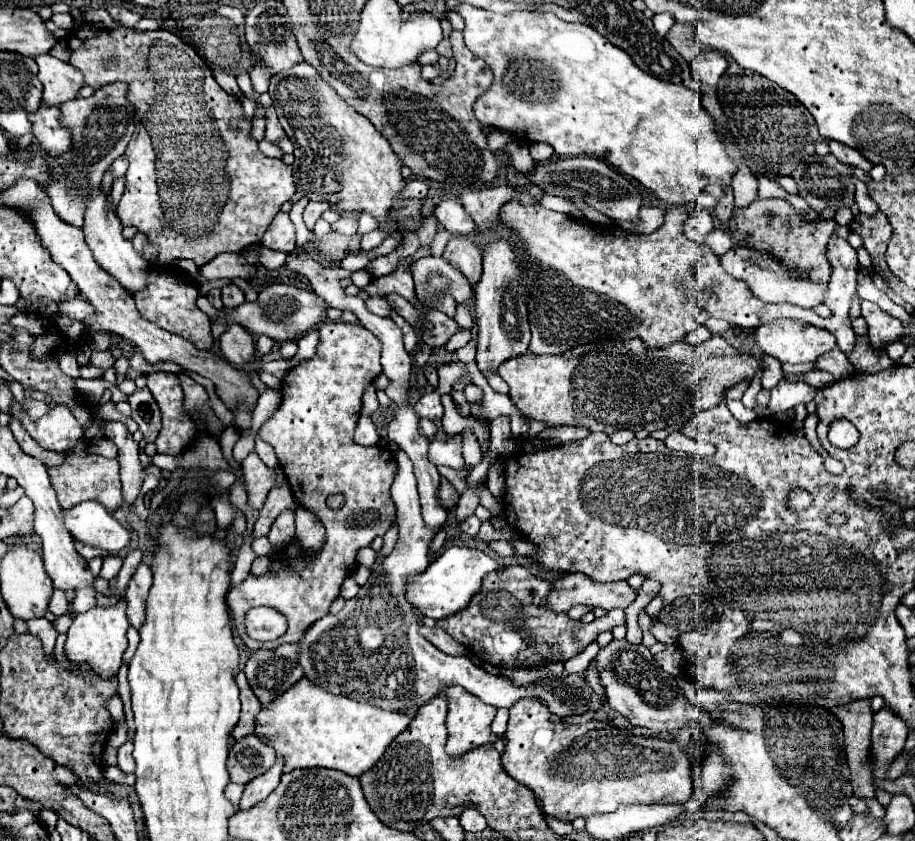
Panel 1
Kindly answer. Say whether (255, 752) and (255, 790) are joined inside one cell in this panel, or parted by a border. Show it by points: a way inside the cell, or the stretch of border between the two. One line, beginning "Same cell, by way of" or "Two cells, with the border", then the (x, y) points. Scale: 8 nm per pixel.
Two cells, with the border (245, 785), (251, 782), (251, 780), (254, 780), (255, 778), (262, 776), (265, 772), (268, 772), (275, 765), (276, 759)

